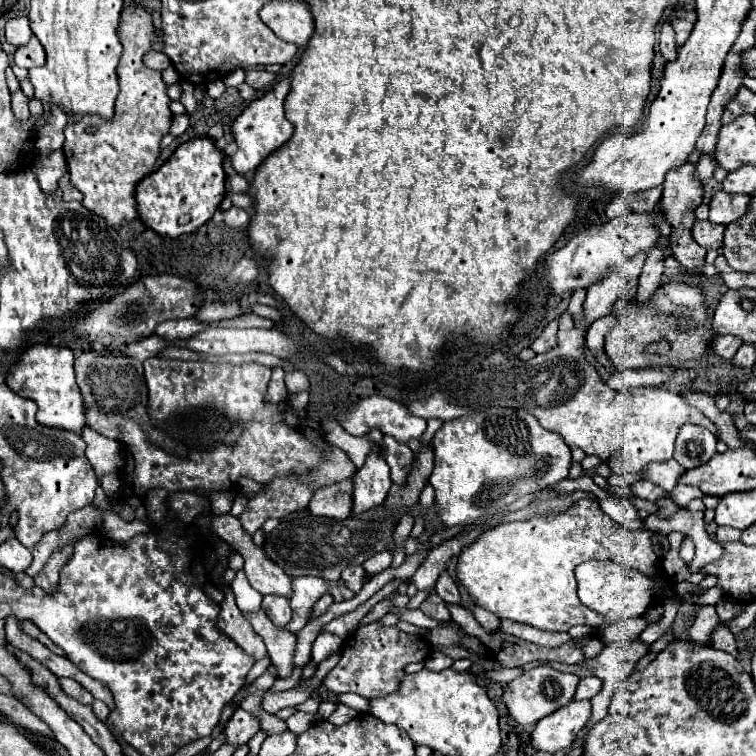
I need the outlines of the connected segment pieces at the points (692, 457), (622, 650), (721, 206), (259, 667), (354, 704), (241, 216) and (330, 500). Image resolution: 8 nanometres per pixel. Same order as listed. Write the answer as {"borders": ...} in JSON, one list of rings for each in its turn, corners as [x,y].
{"borders":[[[[682,425],[682,431],[676,439],[676,453],[674,459],[684,469],[694,469],[710,461],[716,453],[716,437],[698,425]]],[[[640,639],[634,641],[626,641],[626,643],[612,643],[606,645],[602,649],[602,653],[594,659],[586,659],[582,665],[592,669],[596,677],[600,677],[603,681],[601,692],[592,699],[592,715],[586,721],[586,725],[582,727],[582,731],[578,733],[576,741],[582,739],[598,721],[602,721],[602,717],[606,717],[608,713],[608,705],[610,705],[610,697],[614,693],[614,689],[618,689],[618,685],[632,675],[632,671],[636,669],[636,663],[650,651],[648,643],[642,643]]],[[[718,191],[710,201],[710,221],[730,225],[746,215],[750,207],[750,195]]],[[[268,654],[266,655],[266,657],[264,657],[264,659],[257,661],[249,671],[248,675],[246,676],[244,685],[251,684],[252,682],[254,682],[256,678],[258,678],[266,671],[268,665],[270,664],[271,664],[271,659]]],[[[346,693],[346,695],[340,695],[338,701],[344,703],[344,705],[348,705],[348,707],[352,707],[352,709],[356,709],[356,711],[360,711],[360,713],[362,713],[362,711],[368,711],[368,699],[364,699],[364,697],[360,697],[360,695]]],[[[230,207],[228,211],[222,211],[224,215],[224,223],[228,227],[246,227],[248,221],[250,221],[250,215],[244,211],[244,209],[238,209],[238,207]]],[[[352,479],[326,485],[314,493],[308,509],[310,513],[320,515],[320,517],[346,519],[352,511],[352,491],[354,491]]]]}

